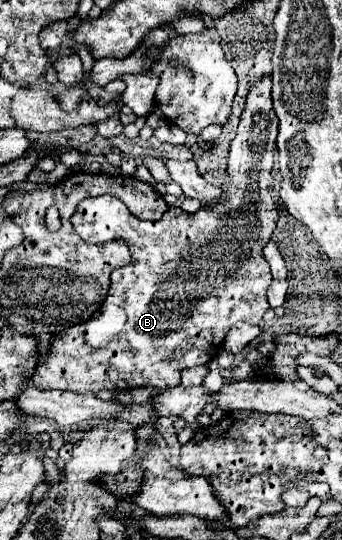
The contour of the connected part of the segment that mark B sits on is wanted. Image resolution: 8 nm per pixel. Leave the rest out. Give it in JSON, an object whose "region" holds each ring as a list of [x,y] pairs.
{"region":[[[264,77],[248,91],[236,137],[230,141],[228,181],[218,203],[202,207],[202,211],[194,215],[184,213],[180,207],[172,207],[160,221],[140,221],[132,217],[128,207],[112,195],[90,197],[78,203],[78,209],[70,219],[74,231],[84,241],[110,241],[110,237],[122,237],[132,253],[132,263],[112,271],[112,285],[98,313],[84,323],[62,329],[62,333],[52,337],[46,361],[38,363],[38,369],[34,369],[26,385],[94,393],[102,389],[124,391],[144,385],[158,389],[174,387],[180,385],[180,373],[184,369],[206,365],[218,355],[222,341],[234,323],[246,321],[258,325],[262,321],[270,308],[267,291],[272,283],[272,273],[262,255],[262,247],[266,241],[270,241],[278,221],[272,177],[278,117],[272,109],[270,87],[270,77]]]}

